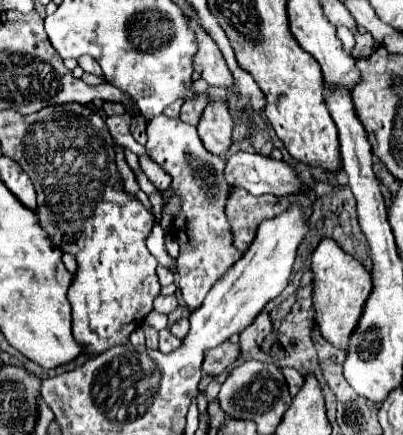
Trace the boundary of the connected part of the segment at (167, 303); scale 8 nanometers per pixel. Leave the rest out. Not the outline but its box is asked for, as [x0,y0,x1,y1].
[154,295,178,313]

